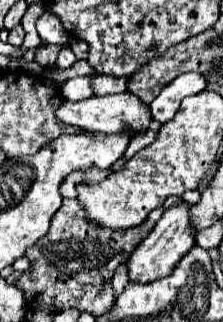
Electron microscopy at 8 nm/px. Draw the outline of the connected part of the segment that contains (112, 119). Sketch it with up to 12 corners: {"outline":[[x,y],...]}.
{"outline":[[129,92],[63,100],[57,118],[81,130],[145,132],[149,106]]}

